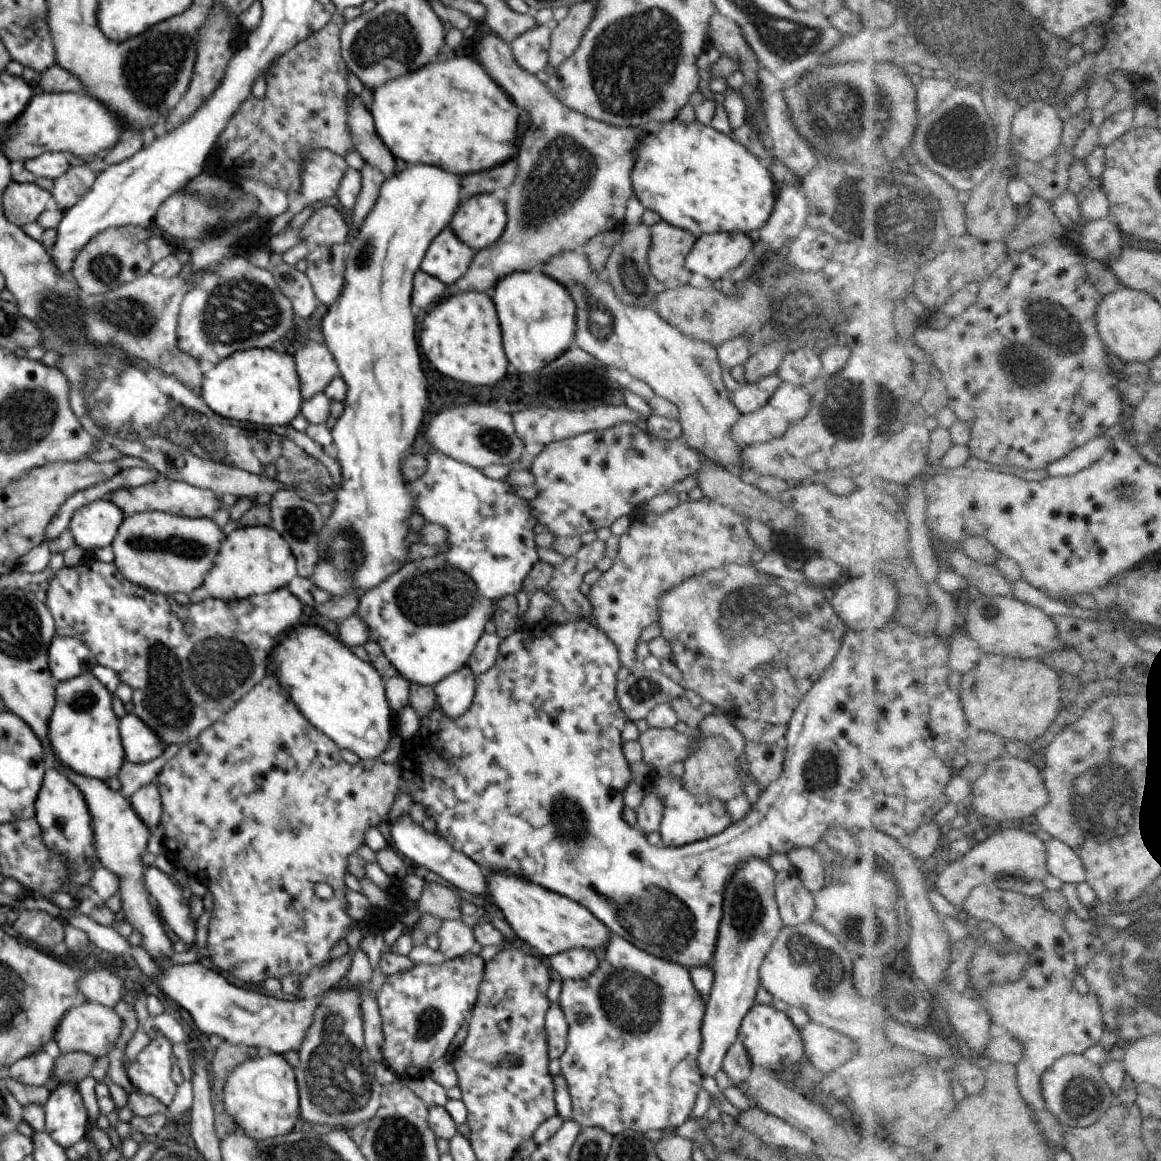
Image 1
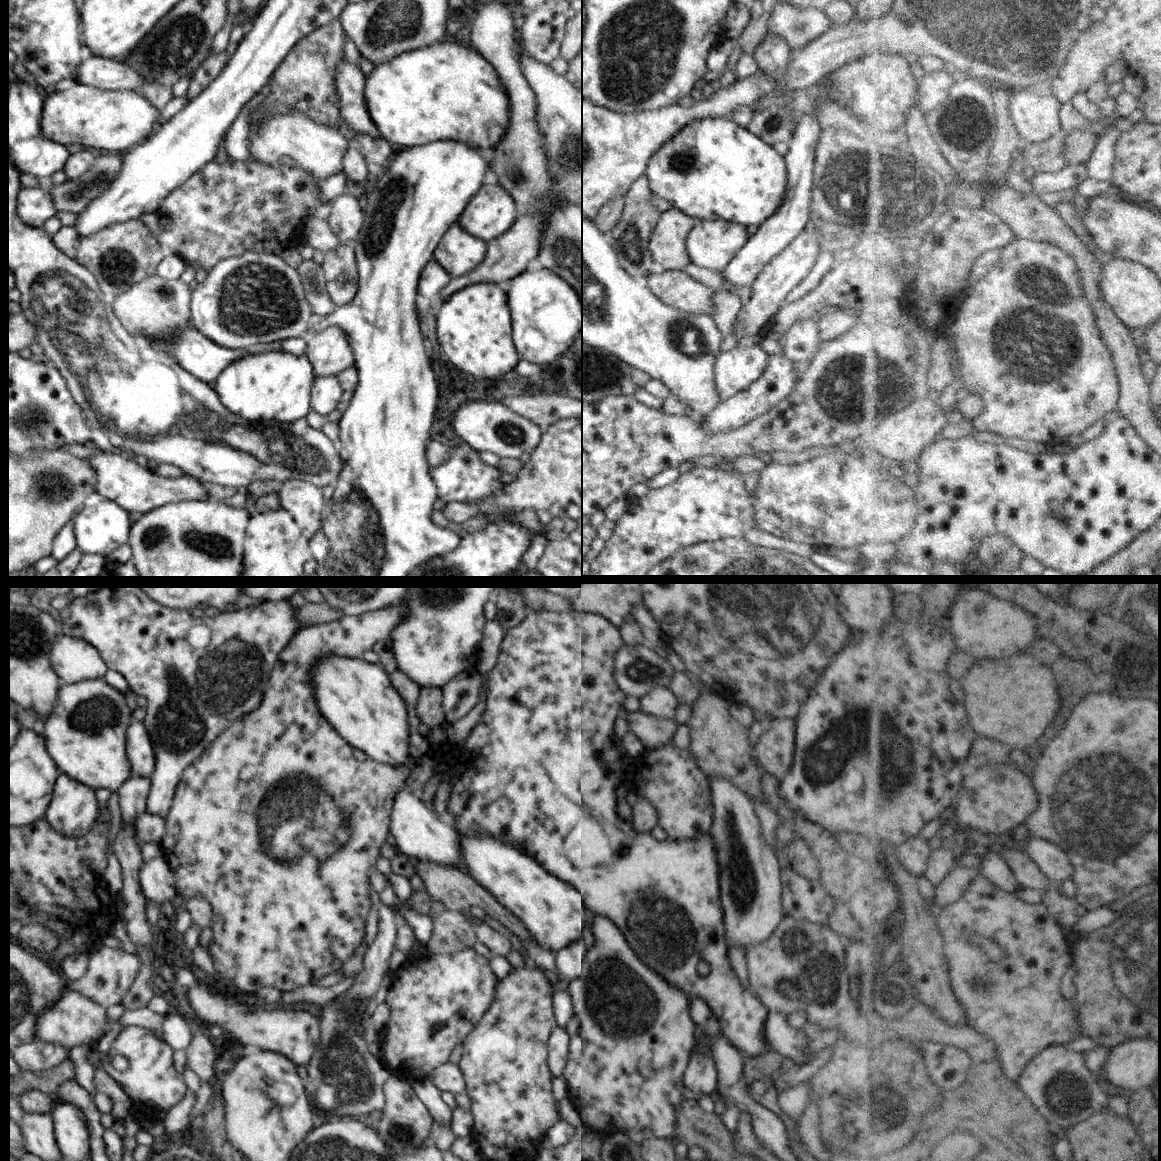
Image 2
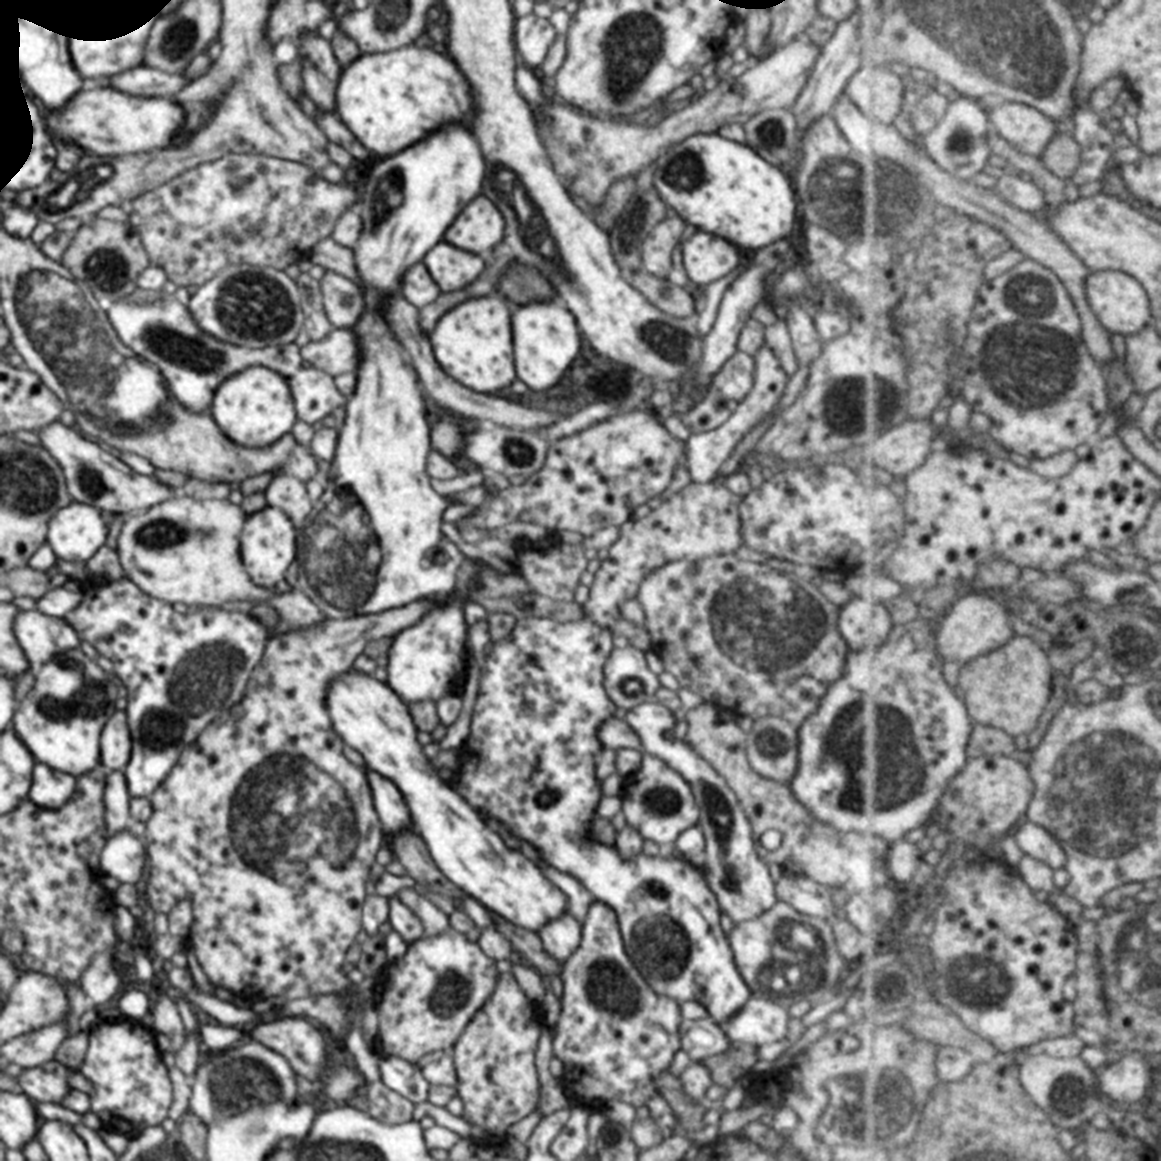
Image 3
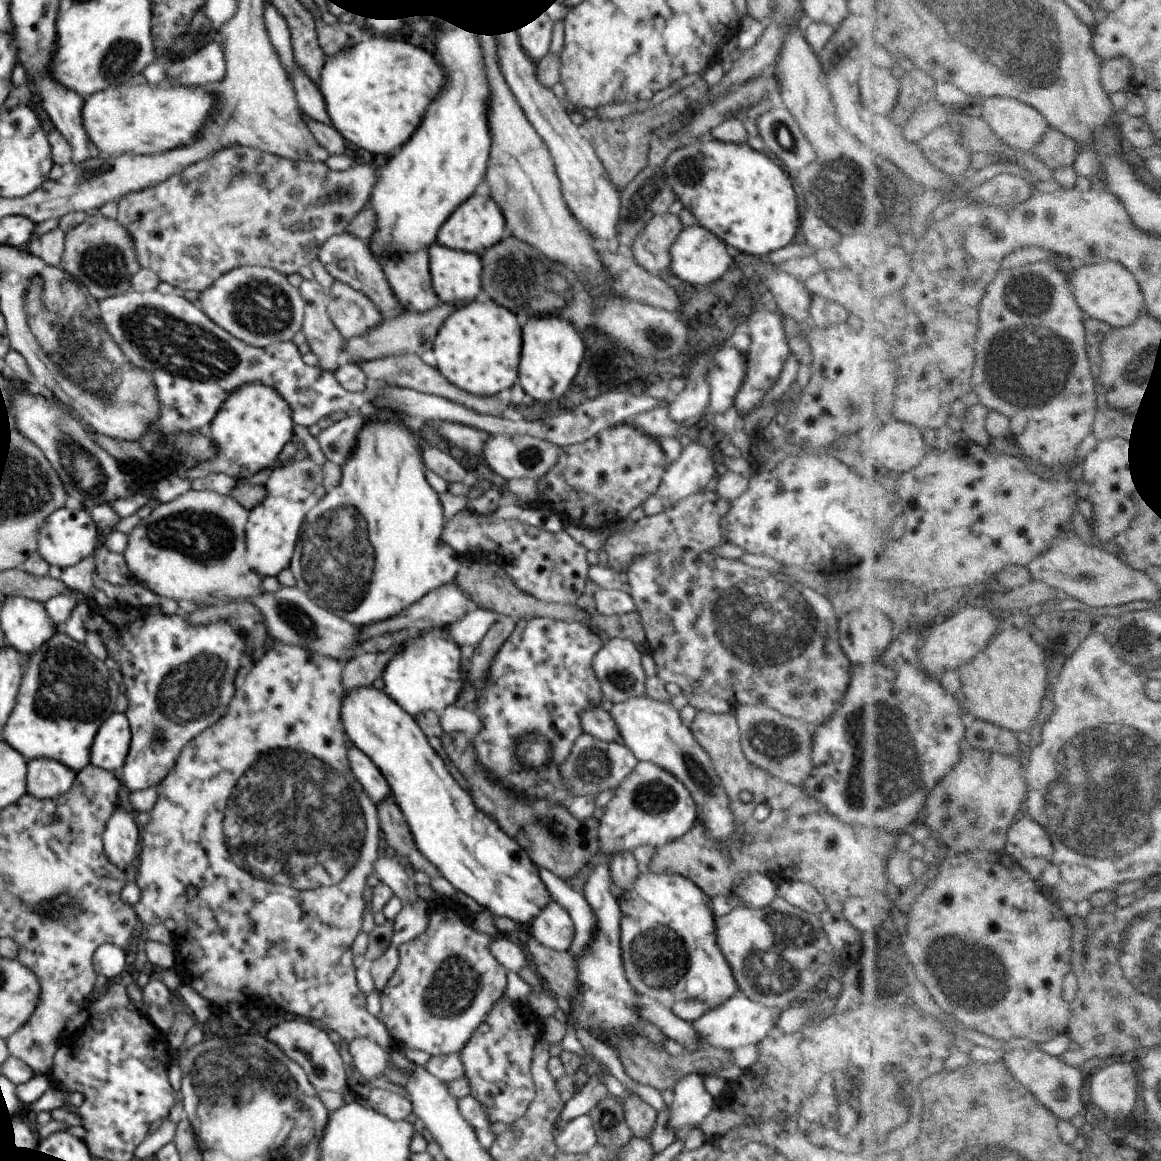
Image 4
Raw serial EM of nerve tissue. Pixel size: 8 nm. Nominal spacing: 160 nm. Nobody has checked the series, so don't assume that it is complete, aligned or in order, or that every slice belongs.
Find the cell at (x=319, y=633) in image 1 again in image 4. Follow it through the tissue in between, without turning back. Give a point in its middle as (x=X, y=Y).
(x=474, y=855)

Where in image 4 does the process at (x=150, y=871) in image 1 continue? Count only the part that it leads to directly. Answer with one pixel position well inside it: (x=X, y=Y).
(x=121, y=838)

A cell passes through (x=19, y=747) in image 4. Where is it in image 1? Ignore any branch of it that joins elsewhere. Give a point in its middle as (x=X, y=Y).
(x=84, y=731)

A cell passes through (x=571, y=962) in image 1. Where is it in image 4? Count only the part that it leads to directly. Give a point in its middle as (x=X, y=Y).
(x=553, y=928)

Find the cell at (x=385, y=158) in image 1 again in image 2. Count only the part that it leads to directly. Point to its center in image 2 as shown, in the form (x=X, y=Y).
(x=349, y=83)

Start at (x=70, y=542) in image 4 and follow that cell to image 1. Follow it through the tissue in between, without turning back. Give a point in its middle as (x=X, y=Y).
(x=95, y=526)

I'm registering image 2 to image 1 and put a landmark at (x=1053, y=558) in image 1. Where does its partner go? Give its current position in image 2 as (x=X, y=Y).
(x=1063, y=546)

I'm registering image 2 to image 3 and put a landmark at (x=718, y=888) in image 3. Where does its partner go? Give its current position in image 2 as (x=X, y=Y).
(x=723, y=886)

